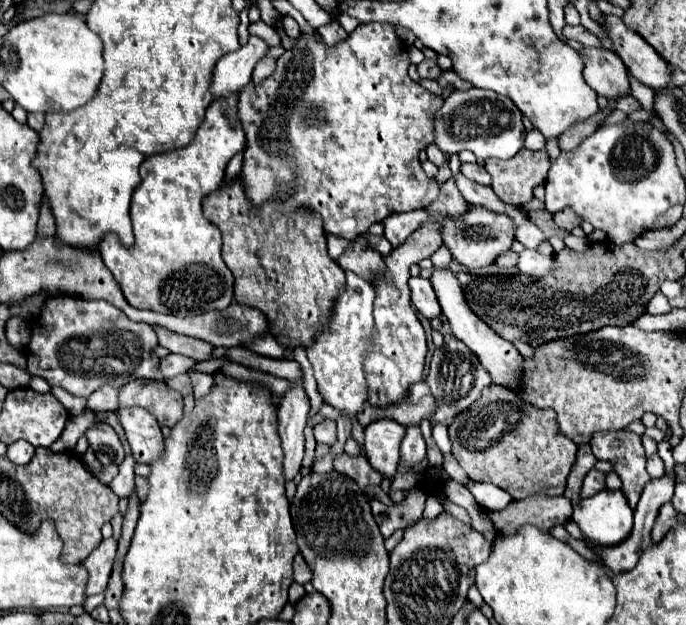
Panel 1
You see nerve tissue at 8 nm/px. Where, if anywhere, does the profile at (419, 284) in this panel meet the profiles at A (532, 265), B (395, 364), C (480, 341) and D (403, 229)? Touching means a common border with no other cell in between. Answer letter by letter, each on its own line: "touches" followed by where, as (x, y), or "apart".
A: apart
B: touches (410, 292)
C: touches (436, 296)
D: apart

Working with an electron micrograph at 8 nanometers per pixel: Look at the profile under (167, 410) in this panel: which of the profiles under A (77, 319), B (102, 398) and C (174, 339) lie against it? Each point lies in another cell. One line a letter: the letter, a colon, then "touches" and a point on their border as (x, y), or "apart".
A: touches (141, 377)
B: touches (118, 398)
C: apart

